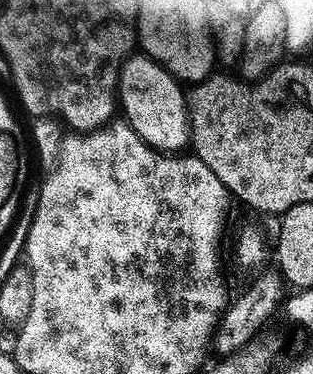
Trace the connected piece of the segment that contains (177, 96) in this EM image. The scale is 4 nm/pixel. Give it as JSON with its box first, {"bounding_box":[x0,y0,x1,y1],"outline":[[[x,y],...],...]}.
{"bounding_box":[118,55,191,155],"outline":[[[146,55],[128,57],[119,72],[118,104],[121,113],[127,116],[126,124],[146,145],[163,155],[175,155],[187,149],[191,139],[189,101],[183,98],[182,88],[170,71]]]}

